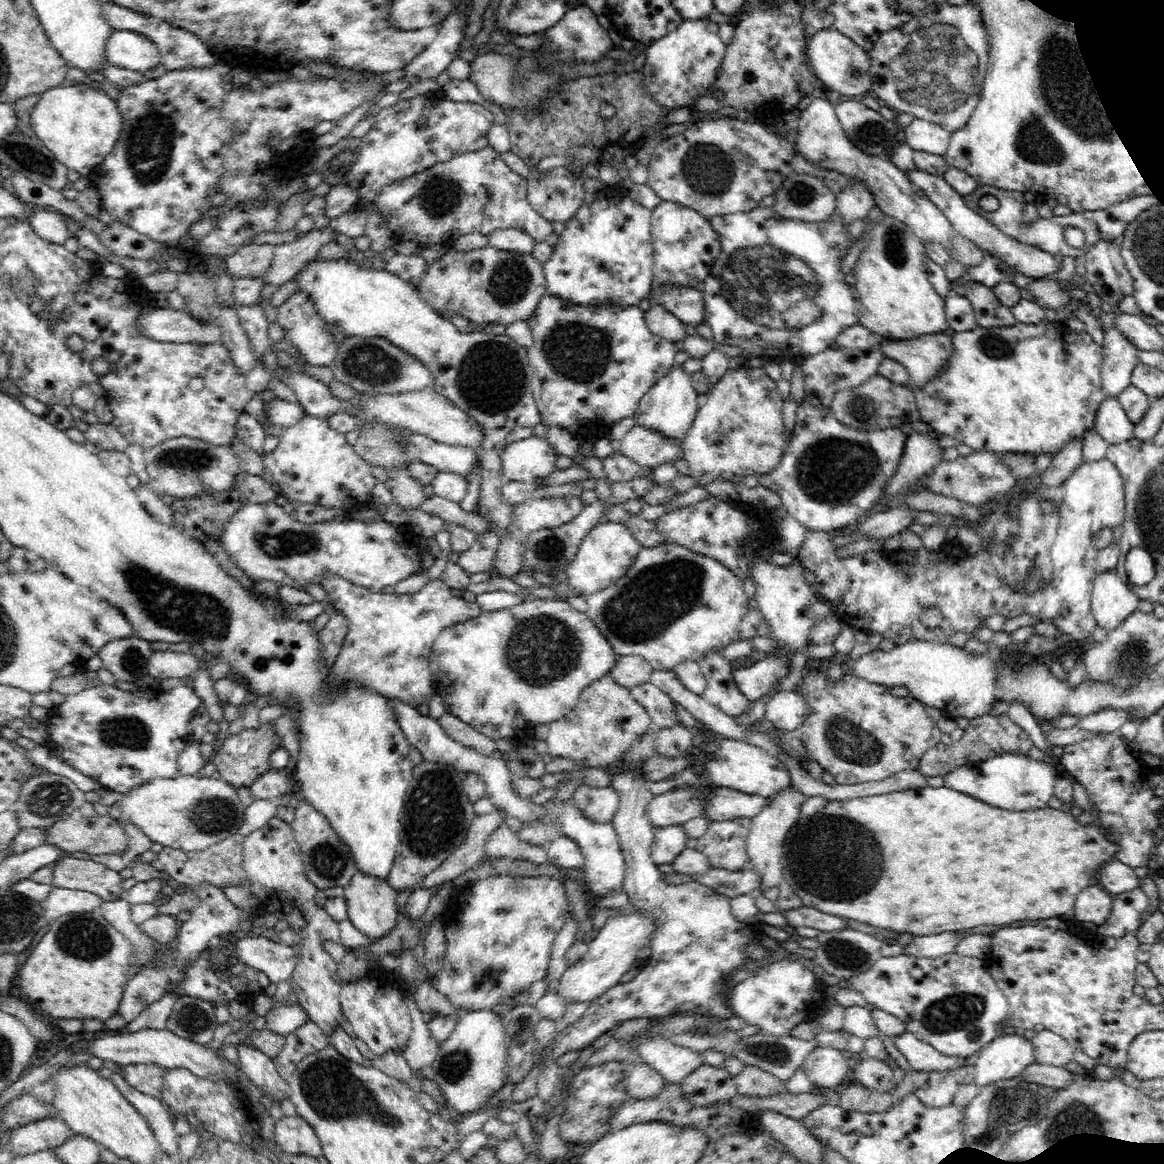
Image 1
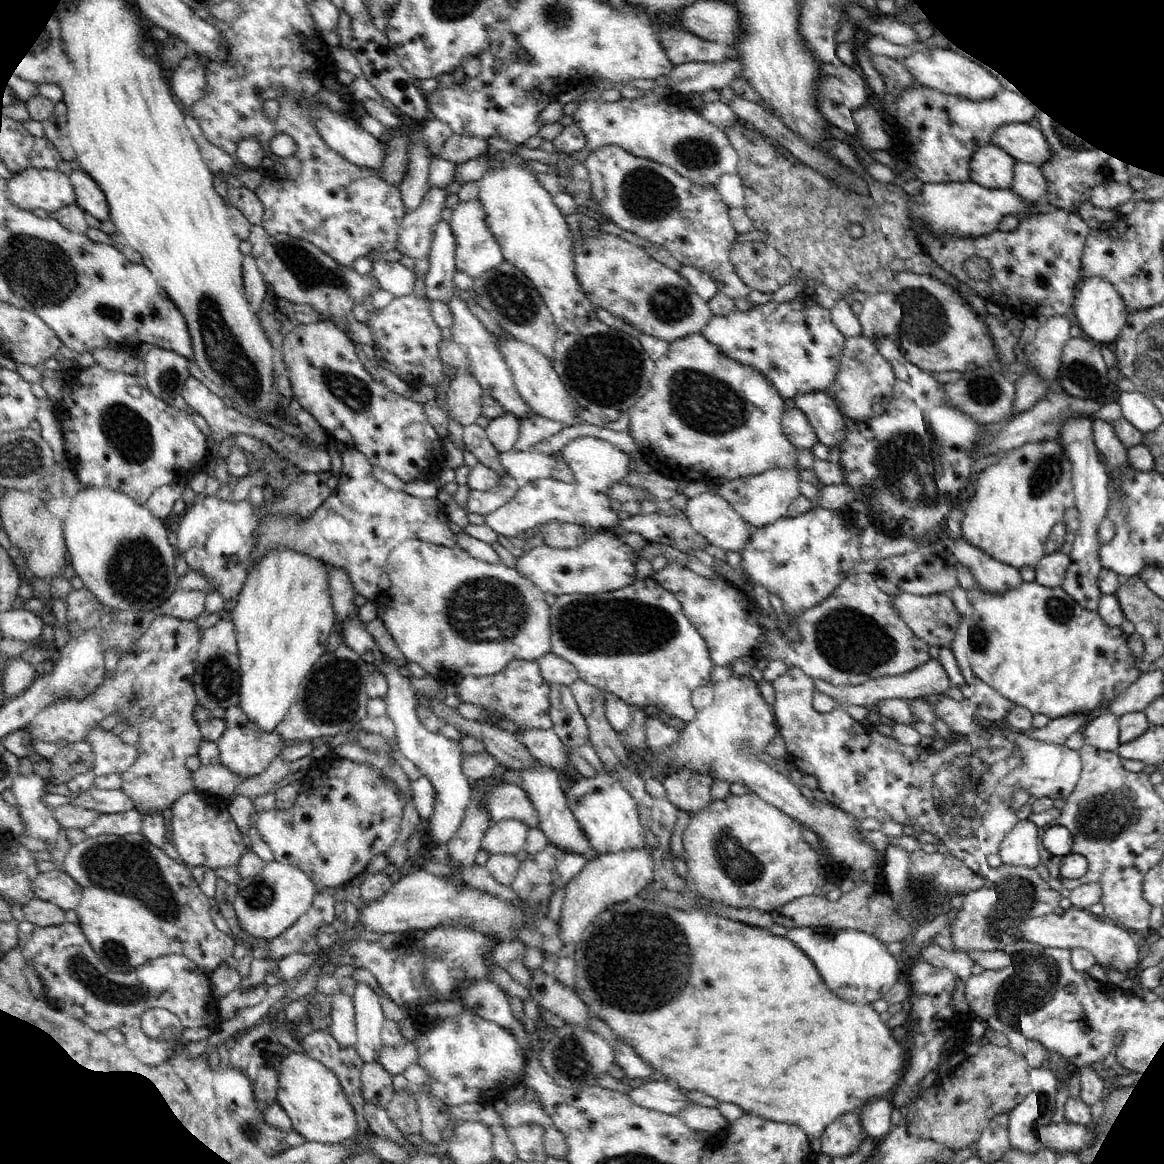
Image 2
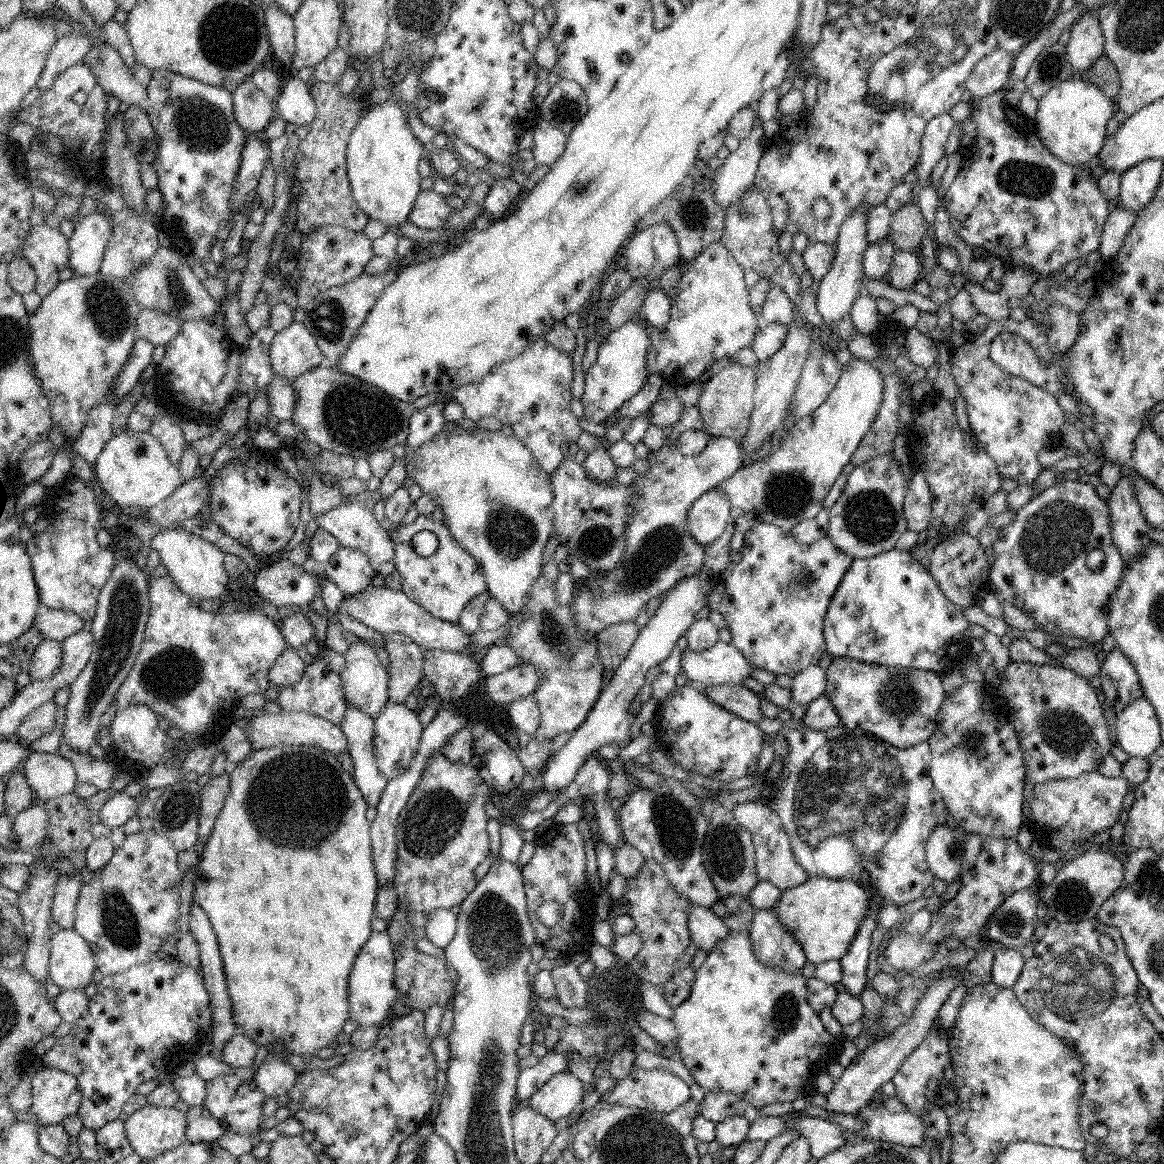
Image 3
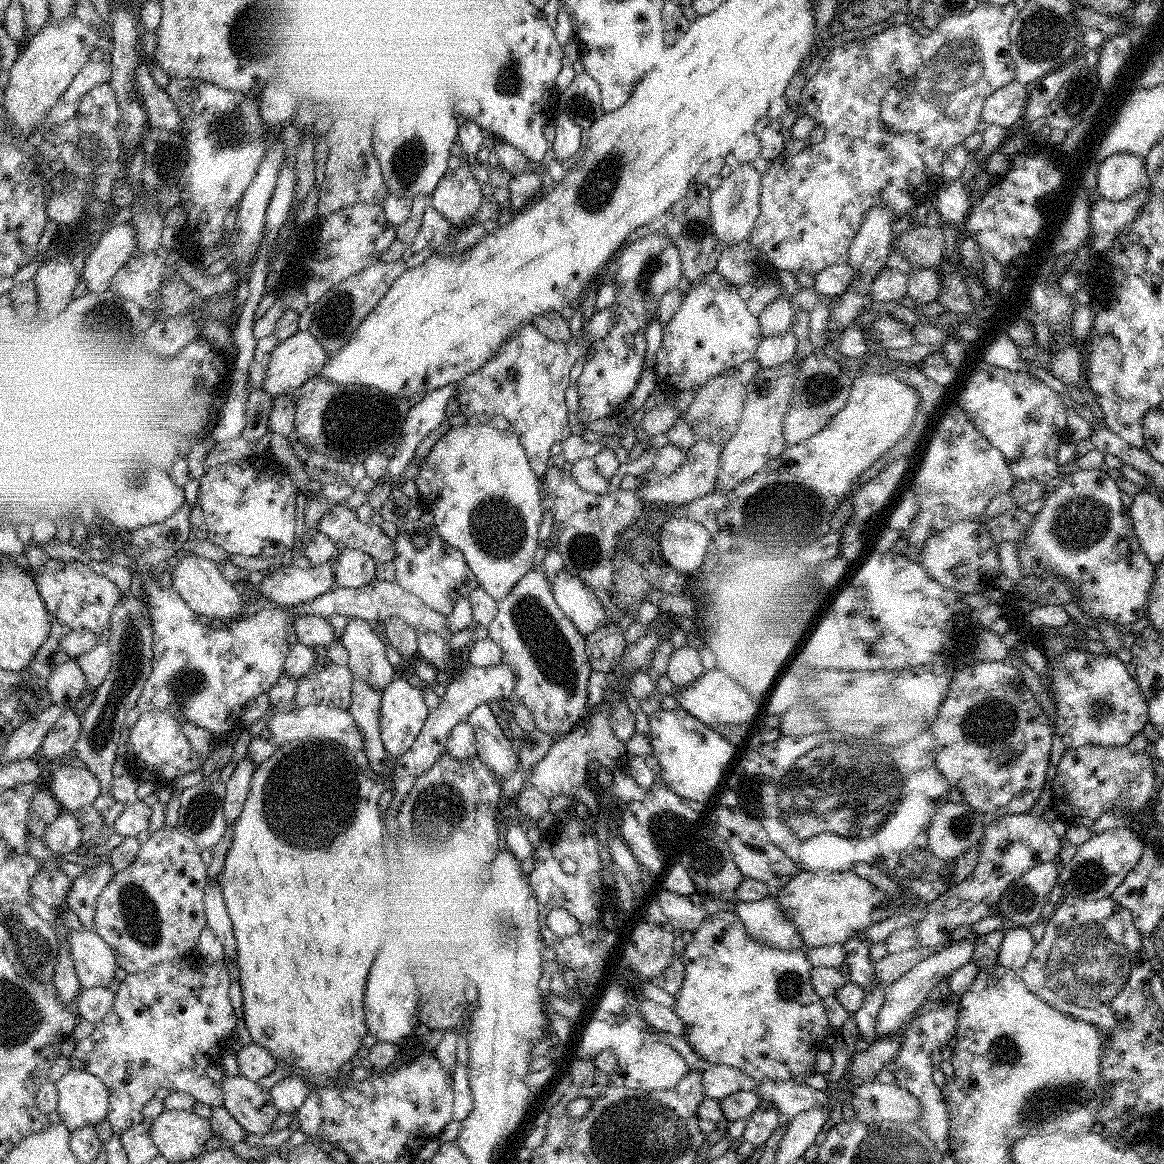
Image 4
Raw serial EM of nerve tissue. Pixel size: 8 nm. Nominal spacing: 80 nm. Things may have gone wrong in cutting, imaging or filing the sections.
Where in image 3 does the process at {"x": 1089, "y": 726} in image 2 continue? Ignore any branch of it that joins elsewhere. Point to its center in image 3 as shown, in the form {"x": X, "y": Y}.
{"x": 717, "y": 1107}

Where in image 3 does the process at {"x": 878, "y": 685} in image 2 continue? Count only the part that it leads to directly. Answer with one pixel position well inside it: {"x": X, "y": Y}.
{"x": 707, "y": 931}

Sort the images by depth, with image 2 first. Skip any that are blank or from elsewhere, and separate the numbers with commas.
2, 1, 4, 3

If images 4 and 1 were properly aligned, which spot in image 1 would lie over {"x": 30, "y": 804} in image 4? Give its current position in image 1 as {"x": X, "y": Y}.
{"x": 849, "y": 1116}

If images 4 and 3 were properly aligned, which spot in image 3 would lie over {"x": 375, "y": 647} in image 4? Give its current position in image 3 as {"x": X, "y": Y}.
{"x": 372, "y": 657}

